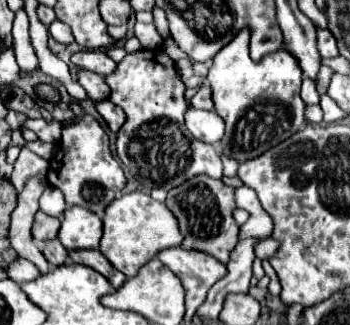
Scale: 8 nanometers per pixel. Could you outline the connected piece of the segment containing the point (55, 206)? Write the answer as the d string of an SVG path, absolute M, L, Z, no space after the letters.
M51 186L41 194L39 204L41 204L41 210L43 212L47 212L49 216L57 216L57 218L61 218L63 216L63 210L67 208L61 190L55 190Z

